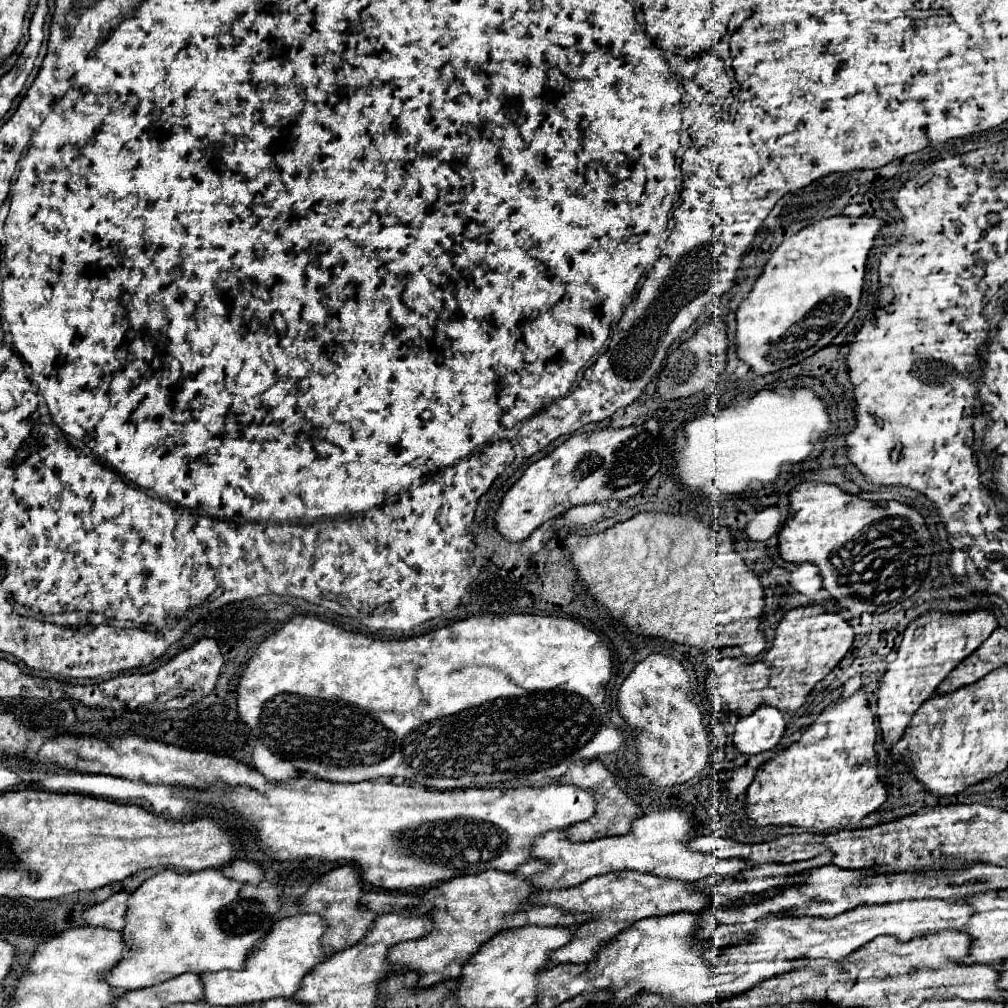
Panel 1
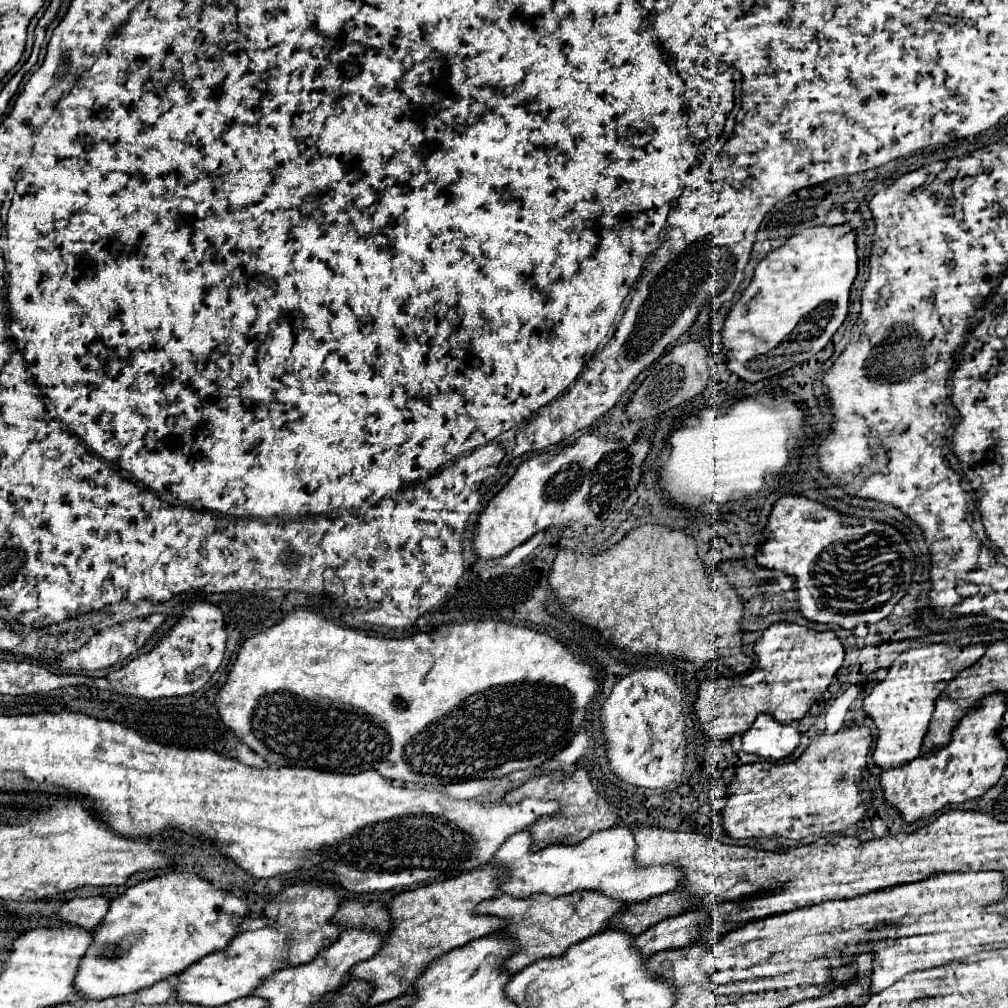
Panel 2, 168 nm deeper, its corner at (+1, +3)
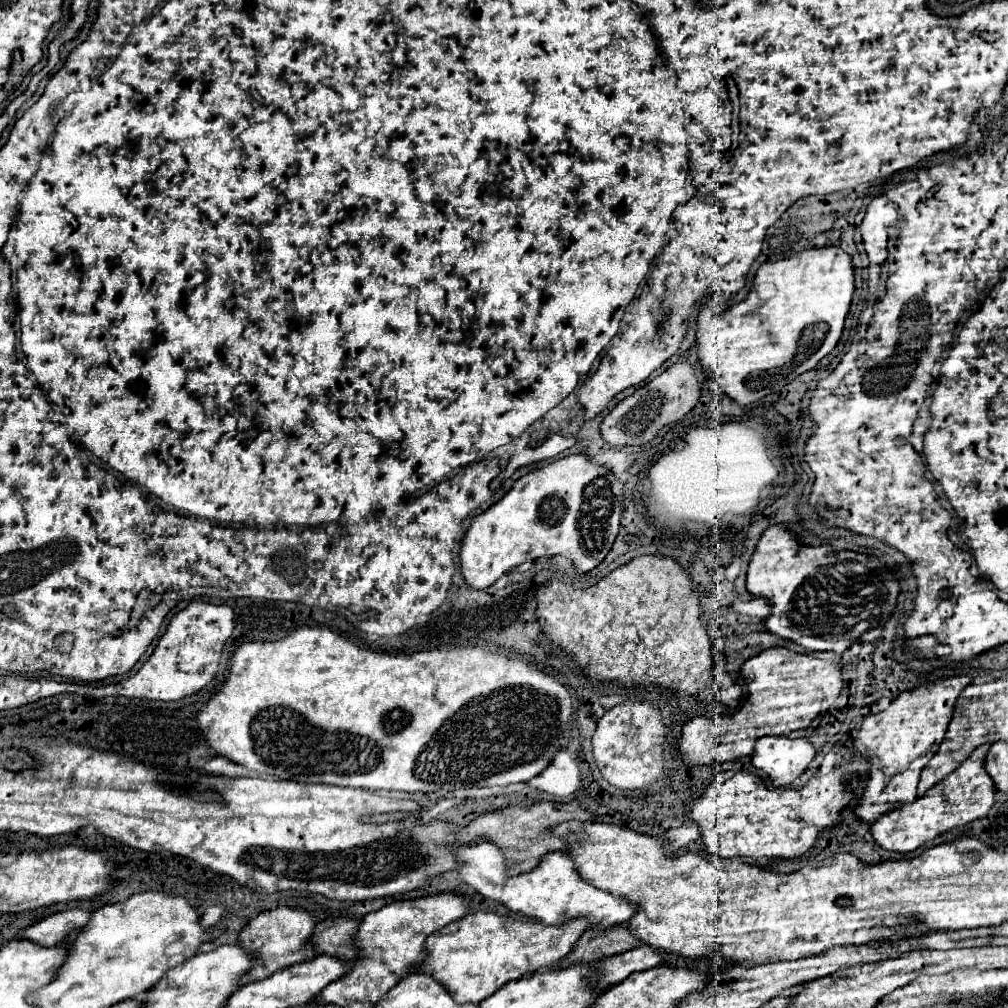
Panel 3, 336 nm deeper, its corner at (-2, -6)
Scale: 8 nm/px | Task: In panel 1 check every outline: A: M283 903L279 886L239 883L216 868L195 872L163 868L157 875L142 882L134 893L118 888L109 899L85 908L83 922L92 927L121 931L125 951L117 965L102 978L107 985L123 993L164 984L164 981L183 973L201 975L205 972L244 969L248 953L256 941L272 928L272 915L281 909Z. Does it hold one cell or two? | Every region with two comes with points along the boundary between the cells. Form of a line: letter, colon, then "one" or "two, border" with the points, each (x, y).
A: two, border (130, 894), (127, 899), (123, 917), (124, 923), (121, 930)

